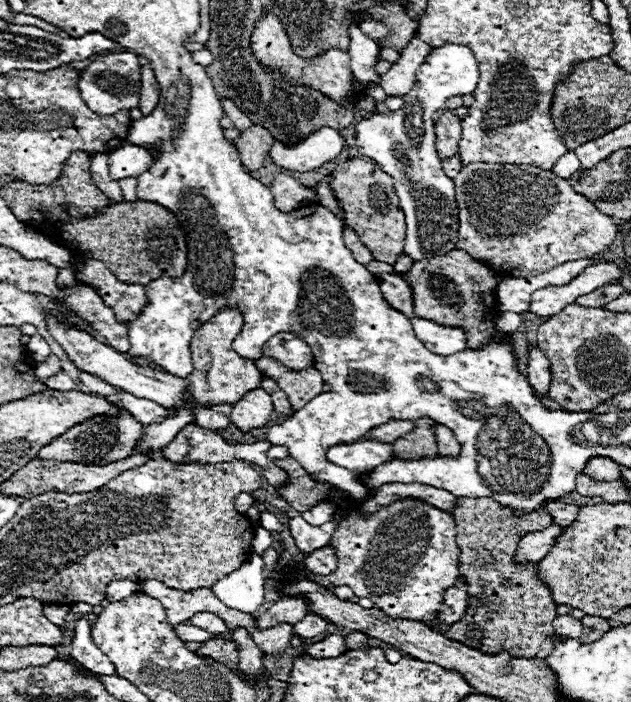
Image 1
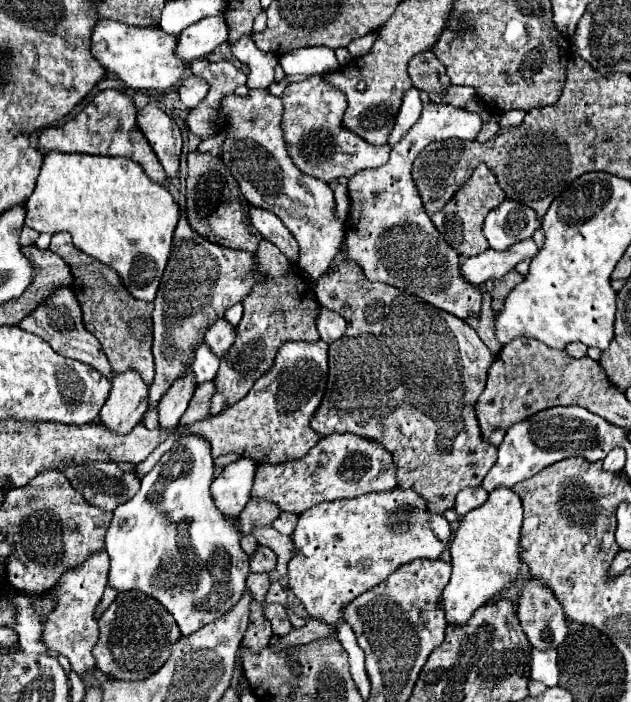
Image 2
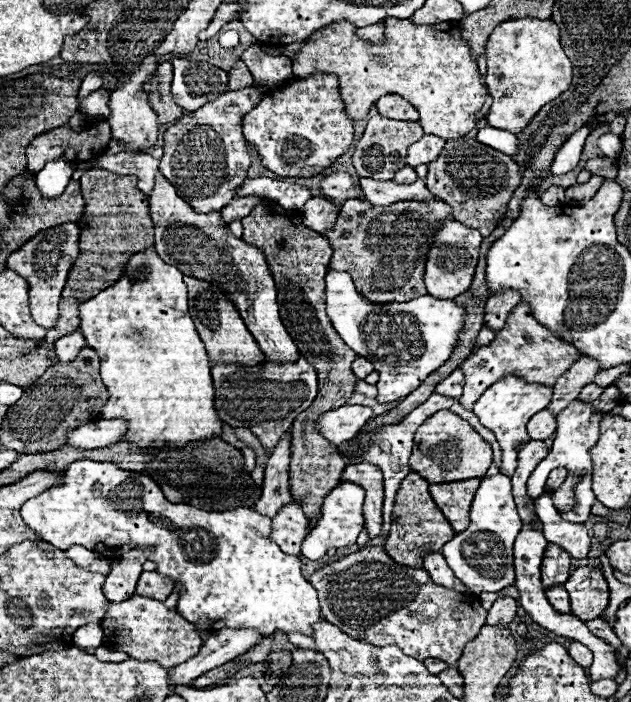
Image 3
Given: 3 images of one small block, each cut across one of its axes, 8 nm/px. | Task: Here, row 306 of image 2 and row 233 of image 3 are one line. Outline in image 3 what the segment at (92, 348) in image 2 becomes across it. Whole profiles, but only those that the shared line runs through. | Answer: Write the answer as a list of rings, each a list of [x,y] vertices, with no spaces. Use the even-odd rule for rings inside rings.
[[[66,222],[62,226],[42,230],[32,240],[28,240],[20,250],[14,250],[8,256],[8,268],[18,272],[22,278],[26,278],[26,282],[30,286],[32,318],[46,330],[50,330],[52,324],[58,320],[58,300],[60,300],[62,288],[66,284],[68,270],[72,268],[72,262],[76,262],[76,258],[80,254],[78,240],[80,240],[78,224]]]

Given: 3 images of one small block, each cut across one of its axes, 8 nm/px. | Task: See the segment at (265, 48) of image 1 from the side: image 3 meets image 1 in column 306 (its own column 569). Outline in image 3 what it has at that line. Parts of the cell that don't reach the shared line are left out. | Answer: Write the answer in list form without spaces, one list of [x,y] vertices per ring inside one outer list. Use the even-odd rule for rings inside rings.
[[[506,20],[490,34],[486,52],[486,86],[492,96],[486,120],[490,126],[518,134],[544,104],[558,98],[572,84],[572,64],[560,46],[560,30],[552,20]]]

